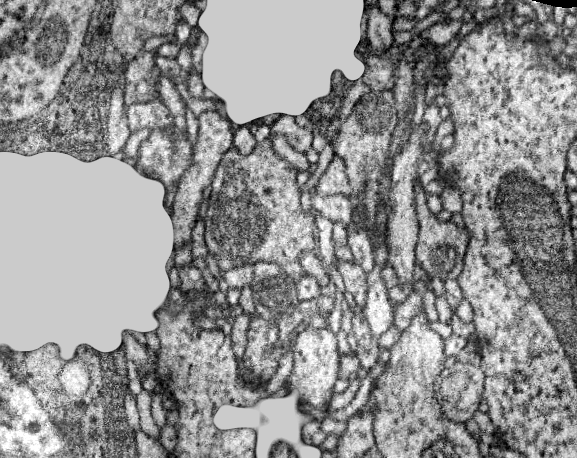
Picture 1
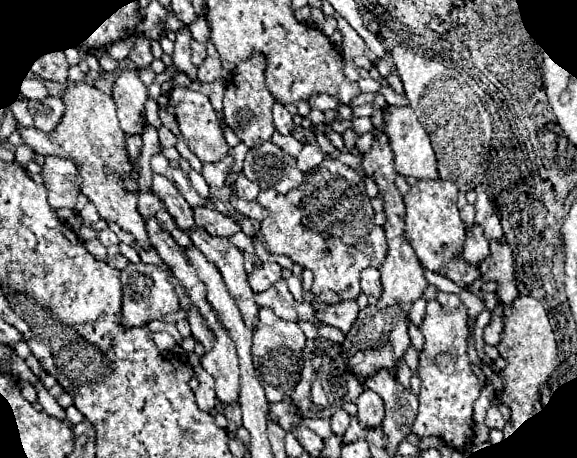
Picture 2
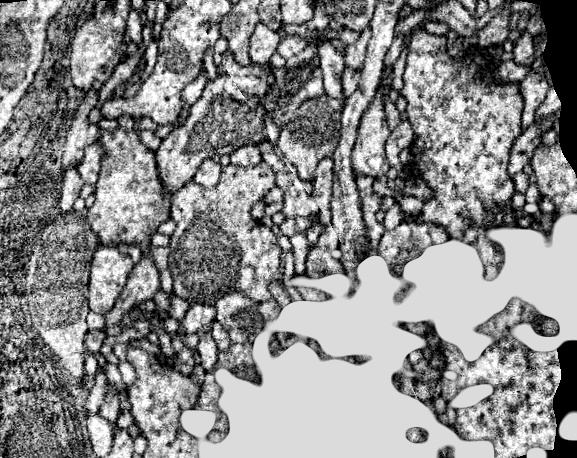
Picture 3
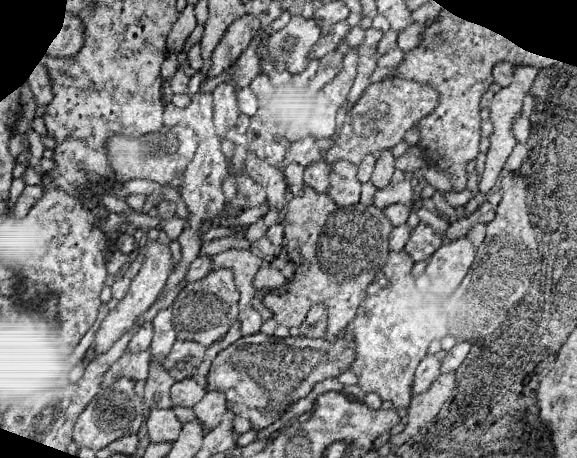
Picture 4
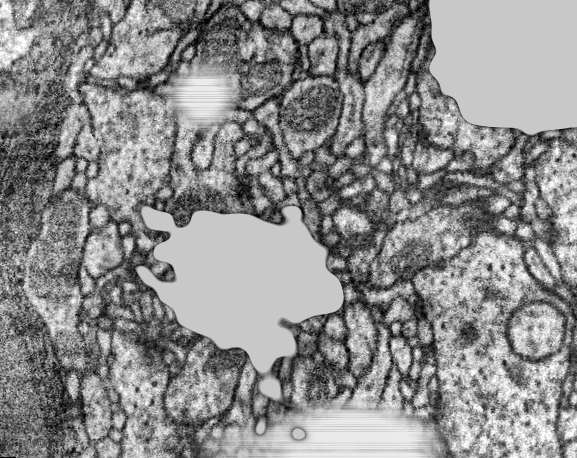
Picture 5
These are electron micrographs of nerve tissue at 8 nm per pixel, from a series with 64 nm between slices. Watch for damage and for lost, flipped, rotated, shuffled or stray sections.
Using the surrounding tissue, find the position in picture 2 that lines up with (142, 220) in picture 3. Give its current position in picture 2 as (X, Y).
(407, 210)

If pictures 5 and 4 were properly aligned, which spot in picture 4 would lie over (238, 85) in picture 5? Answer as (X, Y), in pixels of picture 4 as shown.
(267, 363)

